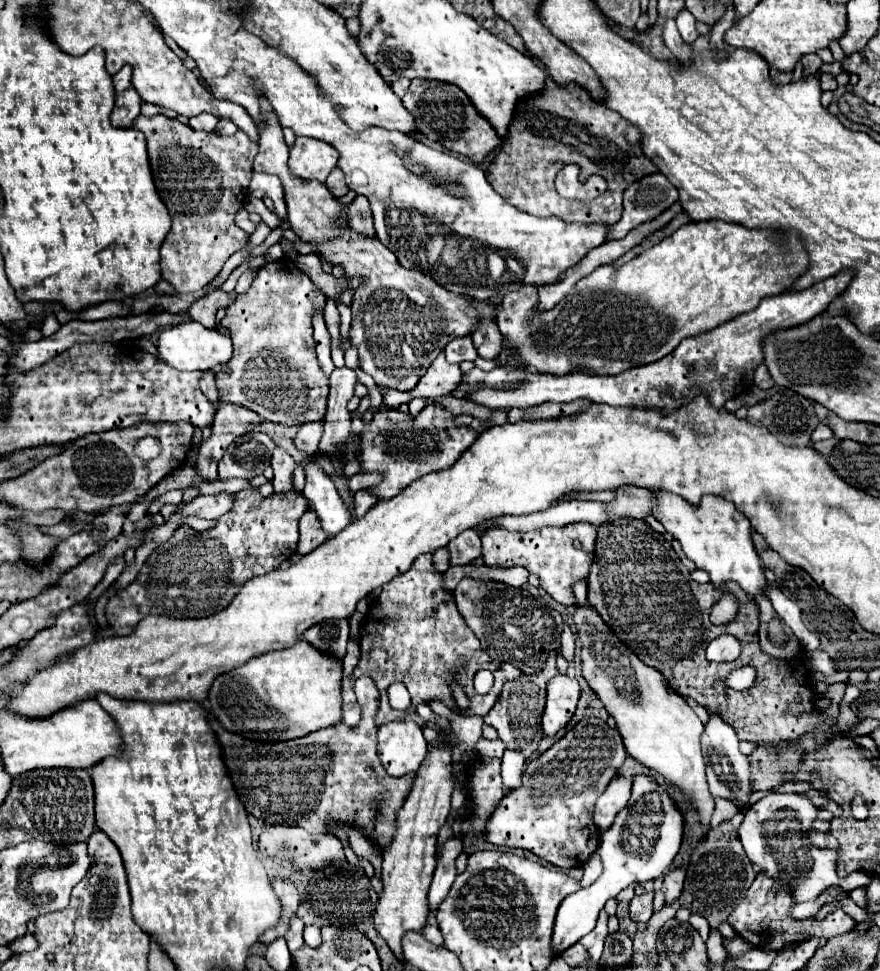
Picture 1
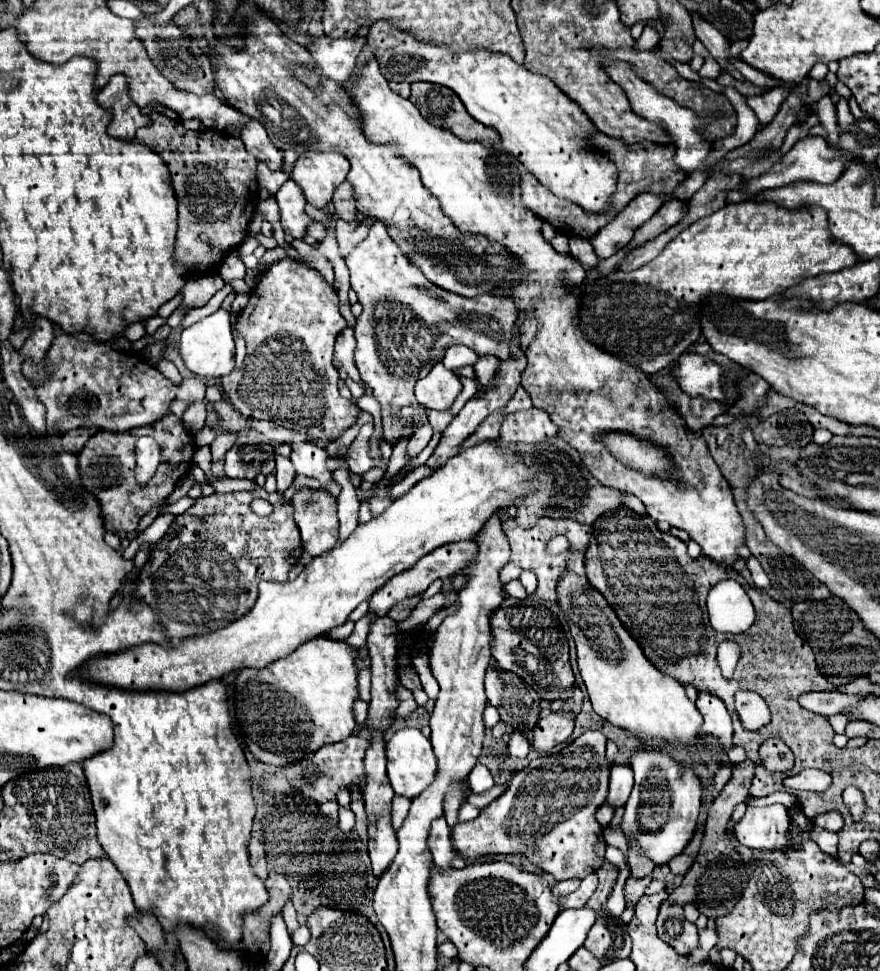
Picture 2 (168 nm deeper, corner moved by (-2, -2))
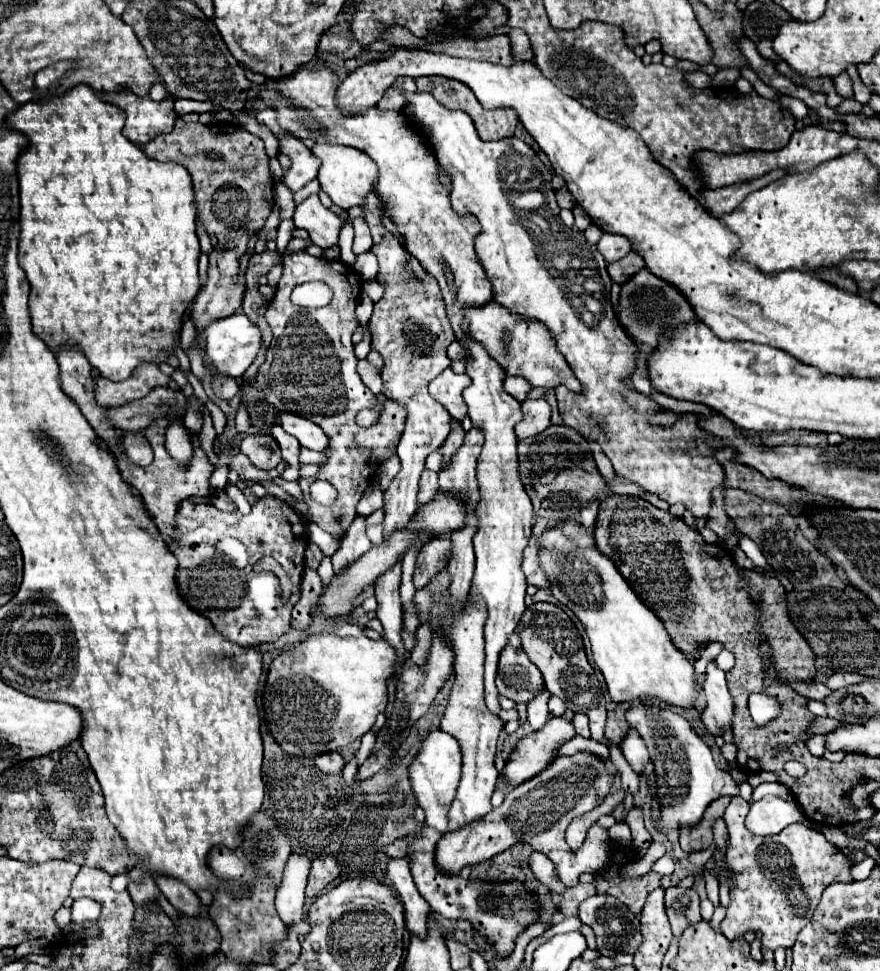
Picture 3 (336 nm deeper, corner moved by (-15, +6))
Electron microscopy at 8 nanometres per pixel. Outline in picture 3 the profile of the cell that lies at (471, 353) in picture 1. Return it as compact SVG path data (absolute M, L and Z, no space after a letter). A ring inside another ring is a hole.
M456 340L448 346L448 356L450 360L464 360L468 356L468 348L460 340Z

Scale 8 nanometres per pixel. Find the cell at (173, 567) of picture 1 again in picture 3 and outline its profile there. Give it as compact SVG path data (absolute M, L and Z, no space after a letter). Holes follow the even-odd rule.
M272 494L258 498L250 514L240 514L238 510L222 512L212 504L192 504L190 500L182 500L176 512L176 536L170 544L166 544L166 548L178 558L178 594L192 610L208 618L218 634L244 648L258 646L262 642L274 642L290 628L290 612L300 600L300 580L304 572L306 546L308 528L304 518L292 506ZM264 556L272 556L280 566L284 566L286 574L290 576L292 594L288 600L282 600L280 582L272 572L254 572L254 564Z

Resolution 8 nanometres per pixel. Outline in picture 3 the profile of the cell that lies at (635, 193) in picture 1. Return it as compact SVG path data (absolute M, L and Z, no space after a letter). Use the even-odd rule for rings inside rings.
M604 232L600 242L596 244L596 248L606 258L606 262L616 262L616 260L624 258L632 250L632 242L628 238L624 238L624 236L620 236L620 234Z

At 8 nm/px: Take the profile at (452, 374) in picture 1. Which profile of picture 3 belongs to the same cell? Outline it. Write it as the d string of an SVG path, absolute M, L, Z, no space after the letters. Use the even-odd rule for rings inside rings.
M446 368L428 384L432 398L436 398L450 412L450 416L458 420L462 420L468 410L462 400L462 390L466 386L470 386L470 378L466 374L456 374L452 368Z

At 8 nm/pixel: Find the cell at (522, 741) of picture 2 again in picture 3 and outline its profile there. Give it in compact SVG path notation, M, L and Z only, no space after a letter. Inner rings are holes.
M544 688L542 694L538 694L538 696L528 704L528 724L532 726L534 732L540 730L540 728L546 724L546 720L550 718L548 708L546 708L548 698L550 698L550 694L548 694L548 690Z

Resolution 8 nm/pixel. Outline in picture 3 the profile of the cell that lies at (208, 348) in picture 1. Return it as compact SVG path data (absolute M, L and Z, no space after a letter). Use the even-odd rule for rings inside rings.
M236 312L228 318L218 318L216 322L210 322L202 330L202 334L206 338L206 348L204 348L206 358L212 362L216 372L232 376L232 378L240 378L248 370L248 366L256 358L256 352L262 342L260 330L246 318L244 312Z

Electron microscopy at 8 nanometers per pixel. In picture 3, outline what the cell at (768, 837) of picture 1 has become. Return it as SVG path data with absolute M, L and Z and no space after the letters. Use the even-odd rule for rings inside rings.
M766 796L758 802L752 802L746 816L746 828L758 836L776 834L776 830L786 828L792 822L798 822L804 816L796 802L784 802L776 796Z

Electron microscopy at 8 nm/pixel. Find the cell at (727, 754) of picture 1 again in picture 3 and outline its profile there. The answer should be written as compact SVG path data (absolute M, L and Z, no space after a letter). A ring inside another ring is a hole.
M712 662L706 668L706 682L702 686L706 694L706 710L702 712L702 722L710 734L724 734L724 726L732 724L734 702L726 686L724 670L716 668Z

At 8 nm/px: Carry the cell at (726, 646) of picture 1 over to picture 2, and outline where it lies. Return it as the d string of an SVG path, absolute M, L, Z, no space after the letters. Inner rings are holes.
M723 642L719 646L717 660L719 660L719 666L721 666L721 670L723 670L725 676L731 676L733 674L733 668L737 664L737 658L739 658L739 648L733 642Z

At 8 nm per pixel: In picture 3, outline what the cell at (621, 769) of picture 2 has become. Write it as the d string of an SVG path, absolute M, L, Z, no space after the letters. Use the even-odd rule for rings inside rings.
M634 728L628 730L620 748L622 748L622 754L624 754L626 762L632 766L632 770L636 774L642 774L646 764L648 764L648 750L646 750L644 740L640 738L640 734Z

